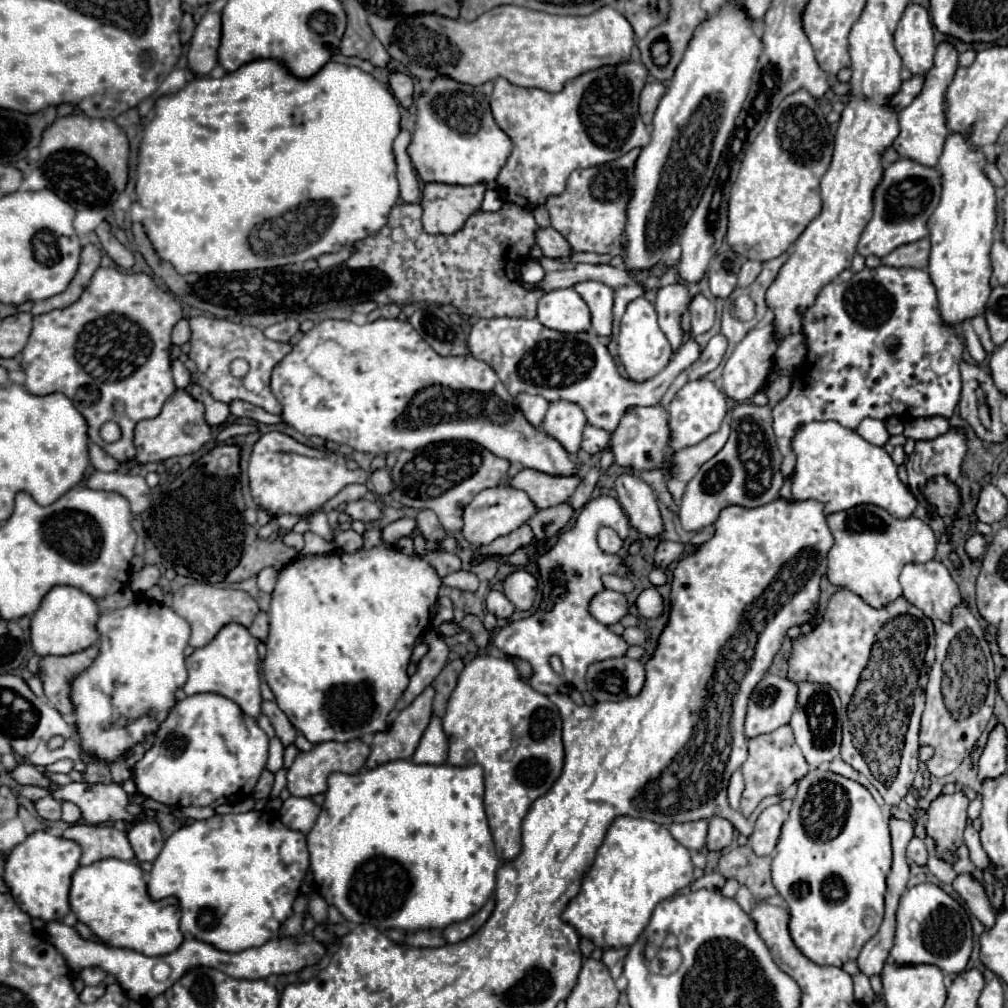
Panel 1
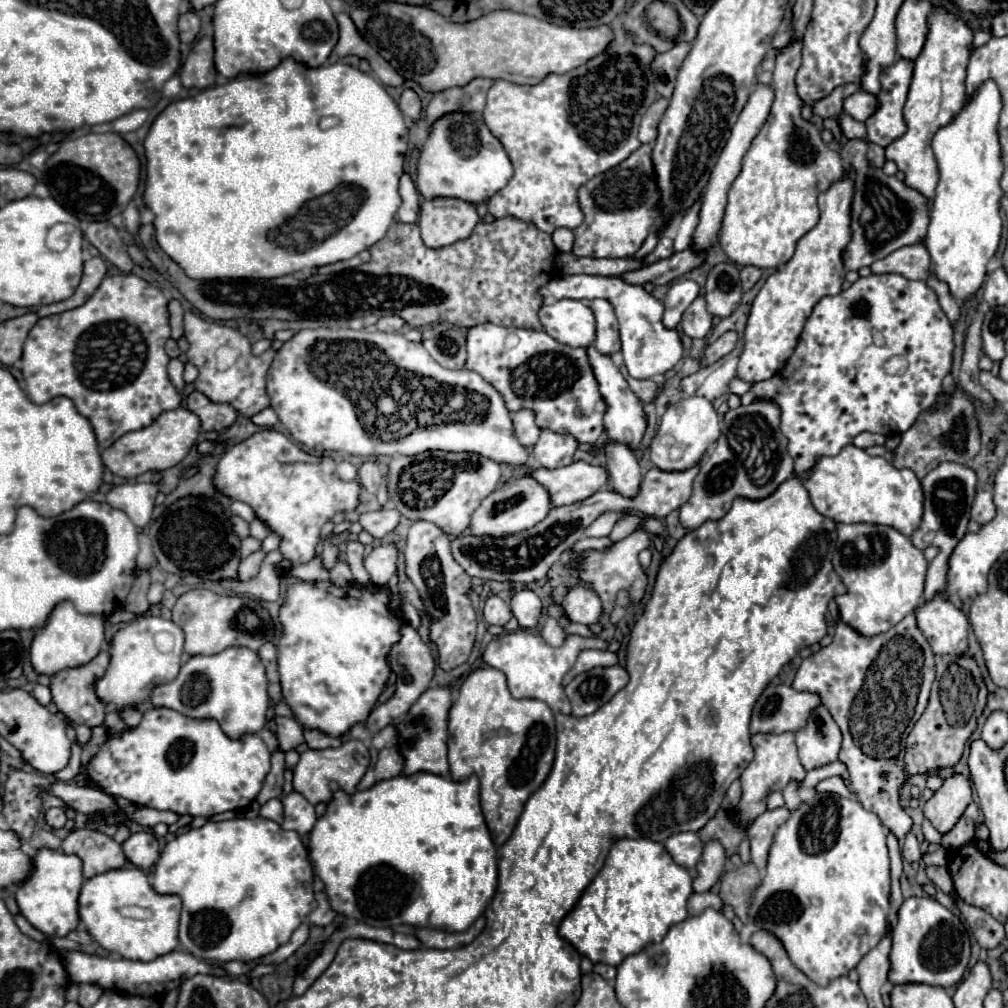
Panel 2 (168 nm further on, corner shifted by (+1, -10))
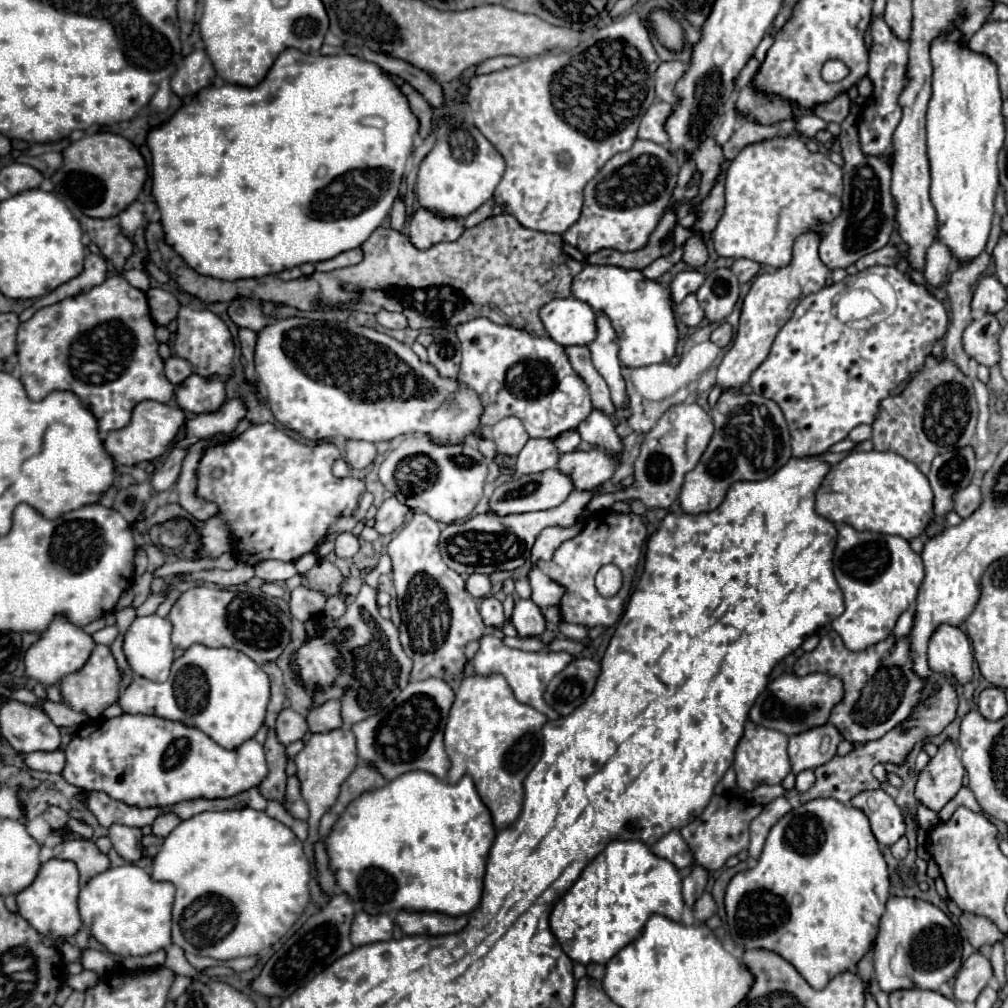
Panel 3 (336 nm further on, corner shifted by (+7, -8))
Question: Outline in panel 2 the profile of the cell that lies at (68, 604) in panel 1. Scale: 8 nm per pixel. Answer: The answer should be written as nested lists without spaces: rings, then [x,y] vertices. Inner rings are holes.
[[[72,601],[58,603],[46,625],[40,627],[34,635],[32,647],[30,647],[30,659],[36,673],[54,675],[56,671],[68,669],[68,667],[80,667],[88,661],[92,661],[104,643],[104,619],[100,615],[84,615],[78,613]]]

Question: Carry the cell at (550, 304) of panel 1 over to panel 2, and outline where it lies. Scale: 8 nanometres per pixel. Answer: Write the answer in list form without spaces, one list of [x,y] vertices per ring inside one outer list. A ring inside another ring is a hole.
[[[560,299],[544,303],[538,317],[544,331],[564,345],[588,347],[594,341],[596,321],[584,301]]]

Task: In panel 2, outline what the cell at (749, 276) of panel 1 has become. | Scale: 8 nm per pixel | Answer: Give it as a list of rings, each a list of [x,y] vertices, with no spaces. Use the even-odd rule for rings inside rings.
[[[744,267],[744,269],[740,271],[740,279],[742,279],[742,287],[744,287],[744,291],[752,289],[752,287],[758,283],[760,275],[762,275],[762,273],[760,273],[758,267]]]

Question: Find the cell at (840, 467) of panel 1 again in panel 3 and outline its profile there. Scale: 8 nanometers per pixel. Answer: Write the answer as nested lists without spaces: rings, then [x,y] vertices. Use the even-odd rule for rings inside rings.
[[[856,451],[846,455],[826,475],[816,497],[816,513],[834,525],[898,535],[910,541],[926,533],[926,527],[934,519],[934,495],[928,477],[914,463],[898,457],[898,453]],[[826,491],[834,493],[834,497],[822,497]]]

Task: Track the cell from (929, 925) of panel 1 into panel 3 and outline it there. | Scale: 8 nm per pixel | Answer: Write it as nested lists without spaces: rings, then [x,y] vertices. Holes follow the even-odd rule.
[[[890,897],[886,903],[886,913],[882,915],[880,921],[880,933],[876,937],[876,949],[874,949],[874,979],[878,983],[878,987],[884,993],[892,993],[898,989],[930,989],[930,991],[938,991],[938,987],[942,983],[946,983],[948,979],[952,979],[956,975],[956,971],[960,969],[962,963],[962,941],[958,937],[952,937],[948,931],[952,931],[954,923],[948,919],[946,913],[942,913],[938,907],[934,907],[928,901],[922,899],[908,899],[908,897]],[[902,945],[904,951],[910,955],[910,973],[904,977],[896,977],[890,971],[890,957],[894,955],[896,947]]]

